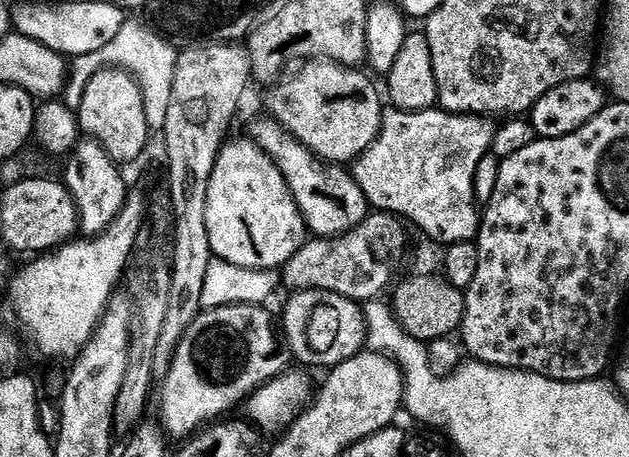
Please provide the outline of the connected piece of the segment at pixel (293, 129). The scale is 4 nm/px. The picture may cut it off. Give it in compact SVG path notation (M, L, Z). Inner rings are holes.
M313 57L303 61L303 64L292 76L292 78L283 77L280 81L275 83L276 88L272 89L268 96L268 108L269 112L287 131L291 132L306 148L310 148L318 156L322 157L327 162L350 162L355 158L362 155L366 148L369 147L375 139L378 138L378 134L381 130L382 115L384 111L384 104L380 98L382 95L381 89L362 72L361 69L353 68L347 65L336 63L334 60L329 60L326 57Z

